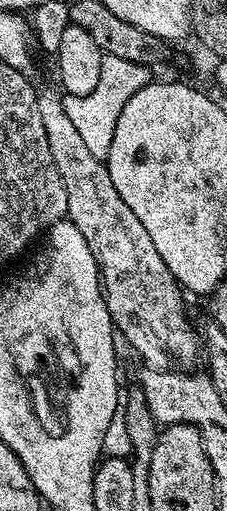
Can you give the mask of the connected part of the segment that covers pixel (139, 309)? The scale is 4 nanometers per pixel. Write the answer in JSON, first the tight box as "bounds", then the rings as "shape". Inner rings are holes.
{"bounds":[37,88,201,367],"shape":[[[37,88],[39,116],[47,130],[51,158],[55,158],[63,186],[67,186],[67,218],[79,226],[97,262],[114,329],[148,365],[166,367],[173,359],[180,360],[183,363],[180,365],[191,366],[189,364],[200,357],[201,336],[187,316],[184,291],[160,257],[143,222],[139,222],[139,218],[131,214],[131,206],[119,198],[106,161],[95,158],[95,154],[87,150],[83,137],[75,131],[71,118],[67,118],[62,93],[54,88]]]}

